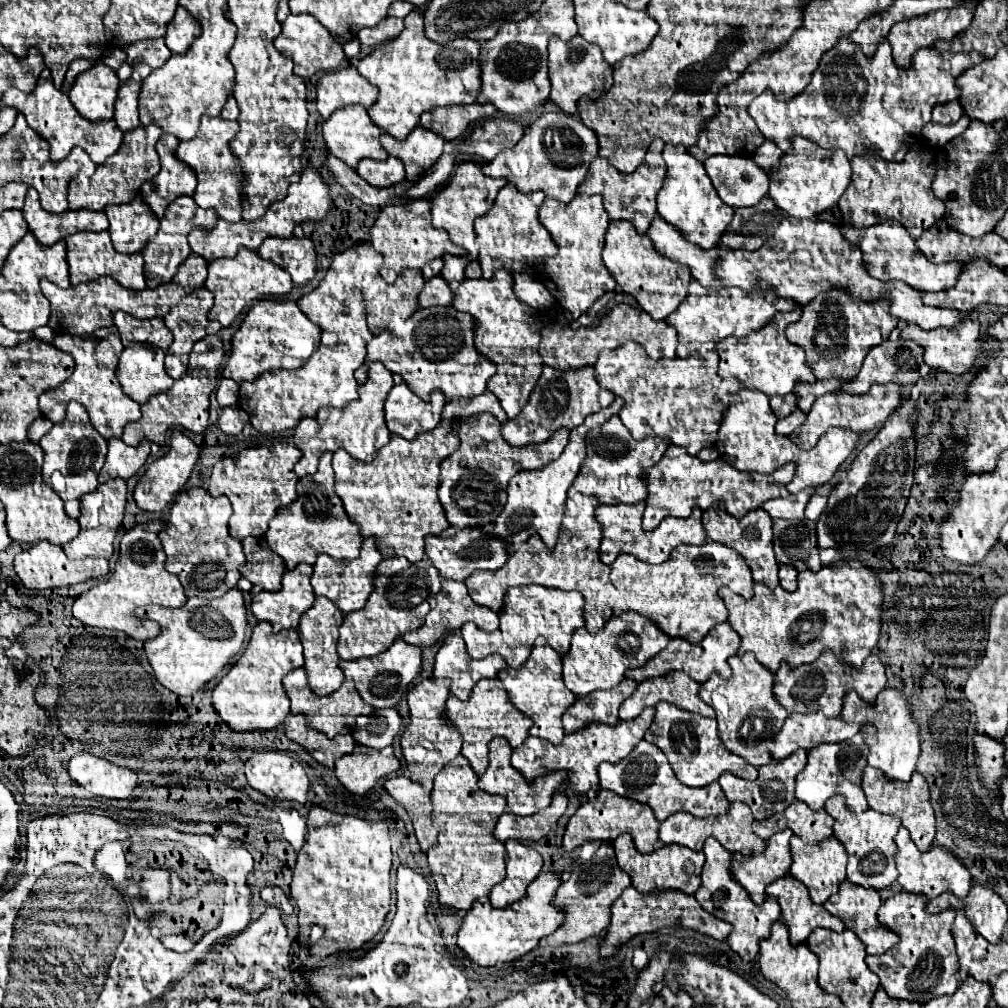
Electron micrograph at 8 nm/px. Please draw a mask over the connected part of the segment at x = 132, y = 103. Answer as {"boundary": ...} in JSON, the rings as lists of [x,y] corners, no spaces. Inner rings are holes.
{"boundary":[[[133,78],[123,82],[119,88],[119,96],[115,102],[115,116],[113,120],[117,122],[117,126],[121,128],[121,132],[129,132],[137,126],[141,126],[139,122],[139,112],[137,112],[137,96],[139,96],[139,82],[135,82]]]}

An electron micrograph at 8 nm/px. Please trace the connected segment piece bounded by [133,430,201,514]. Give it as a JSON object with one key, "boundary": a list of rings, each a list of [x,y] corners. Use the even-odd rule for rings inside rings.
{"boundary":[[[173,430],[171,440],[169,440],[169,452],[163,454],[161,458],[157,458],[155,462],[151,462],[149,468],[145,470],[145,474],[141,476],[141,480],[135,486],[133,498],[135,498],[137,506],[141,510],[155,512],[155,514],[163,512],[175,500],[175,496],[181,492],[181,488],[187,484],[191,470],[193,470],[195,462],[199,460],[199,452],[201,452],[201,448],[187,434]]]}

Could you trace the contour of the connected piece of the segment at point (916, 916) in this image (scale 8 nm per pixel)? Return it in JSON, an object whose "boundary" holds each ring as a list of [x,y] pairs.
{"boundary":[[[899,892],[883,902],[879,908],[879,922],[899,934],[899,942],[883,952],[881,956],[867,956],[867,966],[879,976],[881,986],[893,998],[917,1000],[925,1004],[927,1000],[943,994],[953,994],[957,990],[957,952],[953,944],[951,924],[955,910],[949,908],[939,914],[925,912],[925,896],[913,896],[911,892]]]}

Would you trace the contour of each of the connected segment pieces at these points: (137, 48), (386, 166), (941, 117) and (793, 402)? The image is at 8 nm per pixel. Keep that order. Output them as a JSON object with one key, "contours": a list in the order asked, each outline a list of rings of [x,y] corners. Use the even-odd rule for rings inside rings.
{"contours":[[[[139,40],[125,48],[127,52],[127,64],[141,76],[149,76],[155,68],[161,68],[171,58],[169,48],[165,46],[165,40]]],[[[389,156],[383,162],[365,158],[357,166],[357,174],[373,186],[391,186],[405,180],[405,170],[401,168],[401,160],[397,160],[395,156]]],[[[957,100],[953,102],[945,102],[945,104],[937,104],[933,108],[933,122],[941,124],[941,126],[951,126],[961,118],[961,104]]],[[[789,394],[789,396],[775,396],[771,398],[771,408],[775,412],[777,418],[785,418],[789,416],[793,410],[797,410],[797,396],[795,394]]]]}

